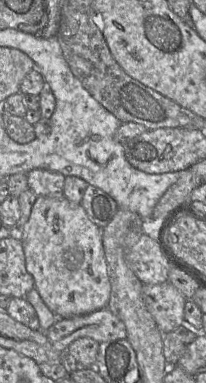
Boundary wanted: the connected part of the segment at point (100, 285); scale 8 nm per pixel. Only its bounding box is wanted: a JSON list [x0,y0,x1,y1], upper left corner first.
[19,196,111,318]

